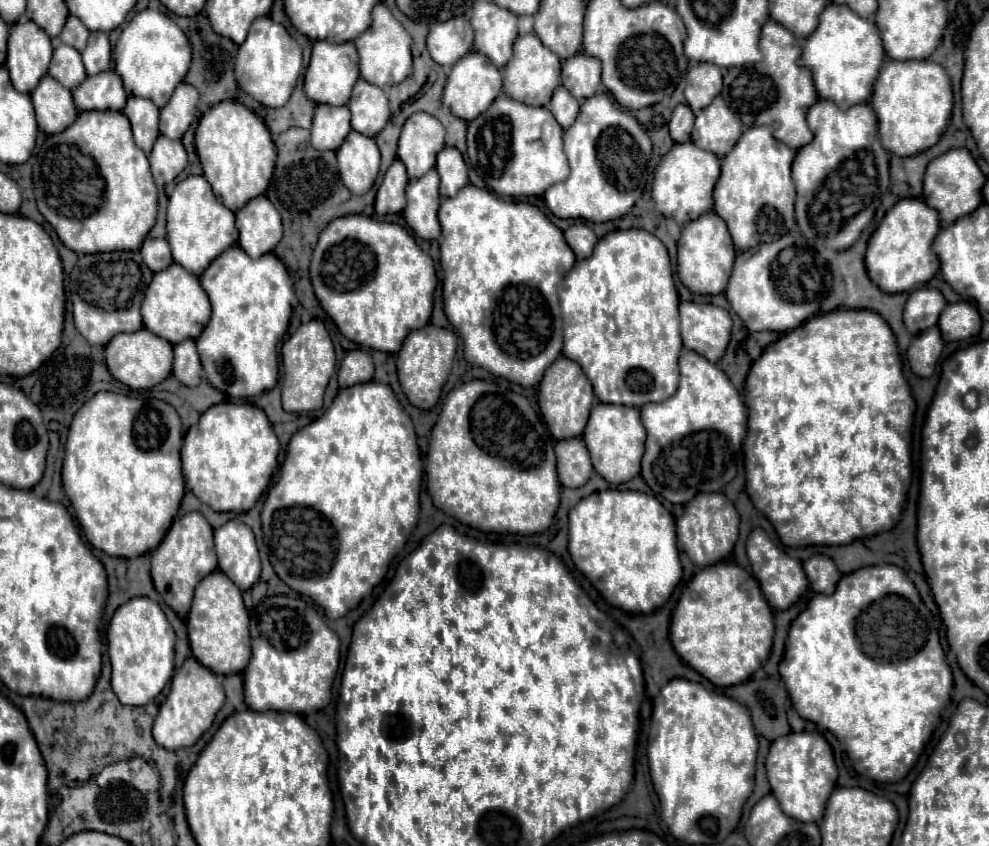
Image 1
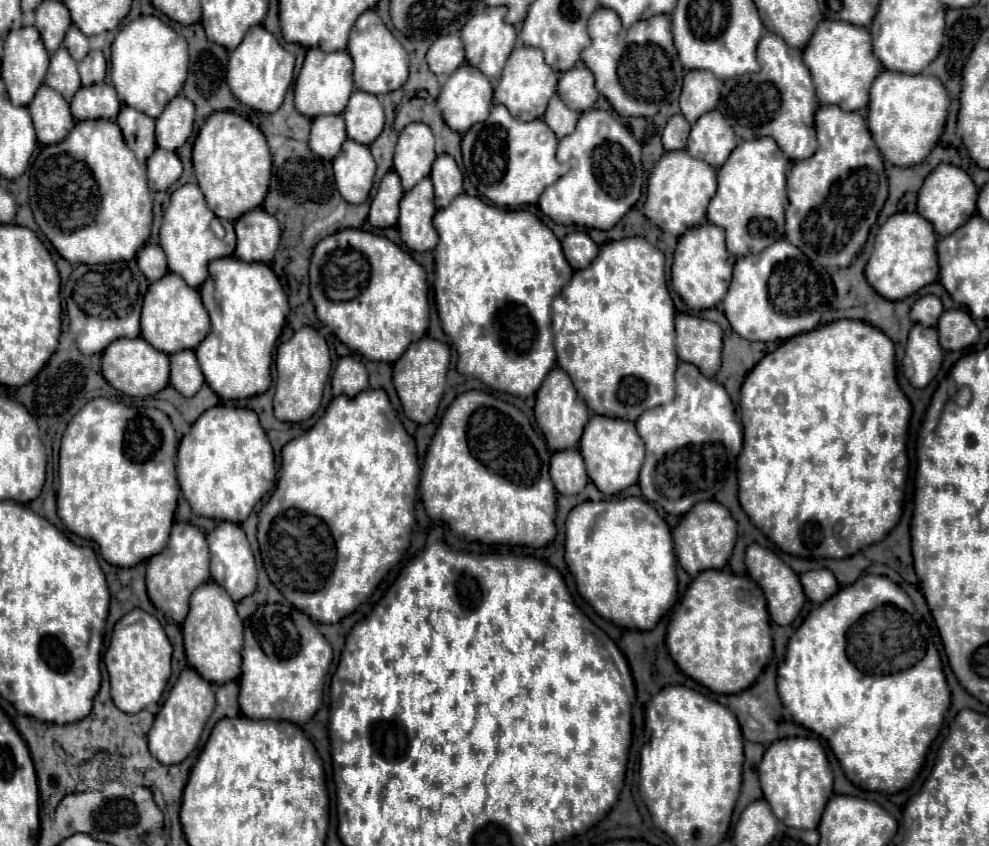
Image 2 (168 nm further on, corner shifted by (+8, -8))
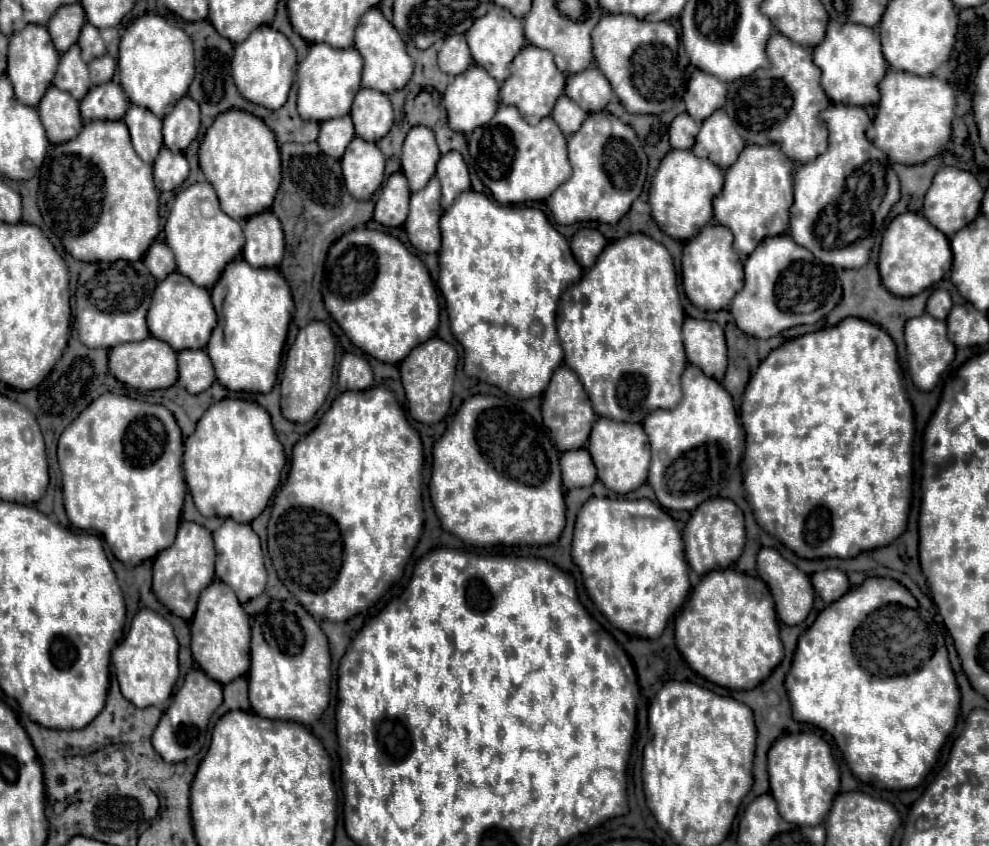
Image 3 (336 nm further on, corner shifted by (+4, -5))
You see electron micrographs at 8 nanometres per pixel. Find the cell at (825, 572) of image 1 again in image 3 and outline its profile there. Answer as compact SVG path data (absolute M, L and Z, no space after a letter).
M825 569L825 571L817 571L811 575L811 583L815 593L829 605L833 601L837 601L839 597L843 597L849 591L849 581L847 575L839 569Z

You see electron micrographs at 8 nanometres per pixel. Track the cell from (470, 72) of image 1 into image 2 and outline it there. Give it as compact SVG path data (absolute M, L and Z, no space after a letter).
M463 64L461 68L457 68L457 72L453 72L447 78L447 82L443 84L441 94L437 98L437 106L443 114L445 124L459 134L465 134L473 124L487 120L489 110L491 110L491 102L493 102L491 82L481 72L477 72L477 68L473 68L471 64Z

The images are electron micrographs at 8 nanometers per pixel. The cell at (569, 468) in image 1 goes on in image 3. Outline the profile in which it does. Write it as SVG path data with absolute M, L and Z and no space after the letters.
M587 449L565 451L561 455L561 475L565 489L593 485L593 481L597 479L597 469L593 465L589 451Z

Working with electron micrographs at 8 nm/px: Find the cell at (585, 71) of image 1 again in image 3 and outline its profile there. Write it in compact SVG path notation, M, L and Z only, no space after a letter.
M591 65L589 69L585 69L585 73L567 77L565 95L581 105L581 109L585 109L587 113L597 113L603 111L605 105L611 101L613 91L605 75L595 65Z

